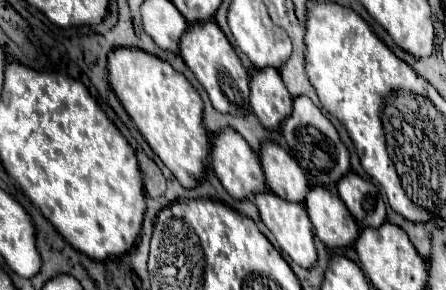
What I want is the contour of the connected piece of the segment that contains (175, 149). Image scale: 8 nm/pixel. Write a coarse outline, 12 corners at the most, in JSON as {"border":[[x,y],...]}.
{"border":[[117,48],[109,84],[183,188],[211,150],[203,100],[169,62]]}

